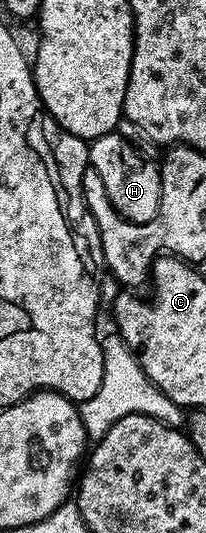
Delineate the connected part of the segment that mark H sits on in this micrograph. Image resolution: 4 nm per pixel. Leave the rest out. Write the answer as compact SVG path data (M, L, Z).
M118 131L98 136L89 142L89 168L98 172L107 198L125 219L139 225L153 224L161 205L161 175L159 166L142 157L139 151Z

